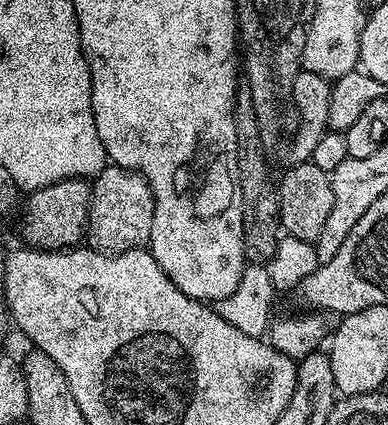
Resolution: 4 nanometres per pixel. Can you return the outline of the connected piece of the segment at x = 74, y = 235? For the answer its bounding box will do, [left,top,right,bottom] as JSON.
[21,179,90,250]

